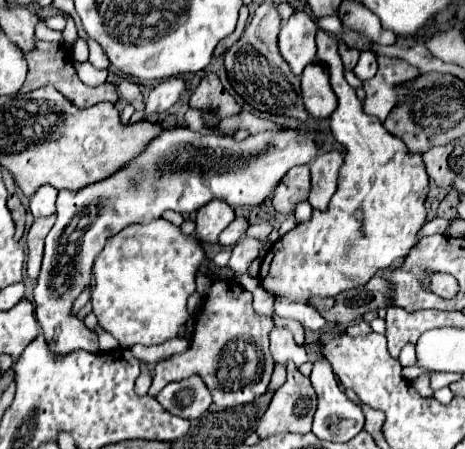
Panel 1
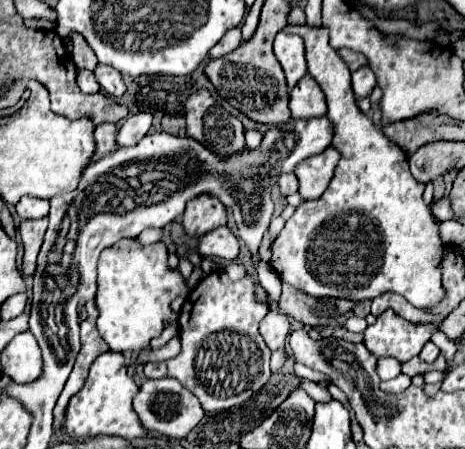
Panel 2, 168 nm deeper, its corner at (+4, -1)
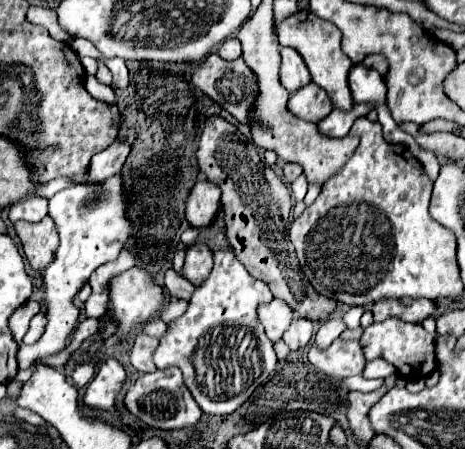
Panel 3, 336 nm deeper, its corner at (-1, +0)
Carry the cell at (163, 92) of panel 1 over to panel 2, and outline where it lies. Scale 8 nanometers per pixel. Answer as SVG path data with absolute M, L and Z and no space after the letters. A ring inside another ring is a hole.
M148 111L144 113L136 113L132 117L128 117L120 127L118 127L118 135L116 135L116 149L122 147L132 147L140 141L140 137L144 137L148 133L152 125L152 115Z

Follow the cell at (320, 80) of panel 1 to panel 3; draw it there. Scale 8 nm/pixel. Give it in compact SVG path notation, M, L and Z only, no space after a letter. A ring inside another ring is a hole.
M309 82L291 94L289 110L307 122L319 122L333 110L333 104L323 88L317 88L317 84Z

